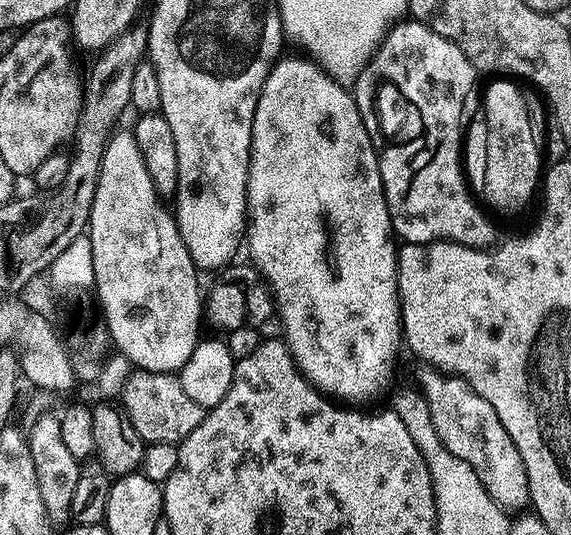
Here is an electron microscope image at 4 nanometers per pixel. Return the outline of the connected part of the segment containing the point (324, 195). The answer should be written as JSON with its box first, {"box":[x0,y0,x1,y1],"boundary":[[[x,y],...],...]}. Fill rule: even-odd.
{"box":[245,56,401,402],"boundary":[[[286,56],[276,60],[274,66],[271,67],[271,72],[265,78],[263,89],[259,95],[257,110],[253,114],[251,177],[247,183],[249,223],[245,228],[245,240],[248,245],[251,243],[252,258],[250,257],[250,259],[253,261],[254,267],[258,268],[260,276],[267,281],[275,293],[279,316],[283,318],[284,333],[282,332],[282,335],[287,341],[287,348],[292,352],[295,365],[320,391],[332,394],[337,398],[347,396],[351,399],[348,401],[359,402],[355,400],[363,400],[366,396],[371,396],[386,386],[387,379],[390,378],[391,371],[395,368],[395,355],[399,352],[399,344],[401,348],[397,286],[399,261],[389,210],[385,202],[385,190],[381,182],[379,154],[375,150],[369,130],[365,130],[361,110],[357,106],[352,89],[336,80],[326,68],[320,66],[314,59],[311,61],[302,60],[299,56]]]}

